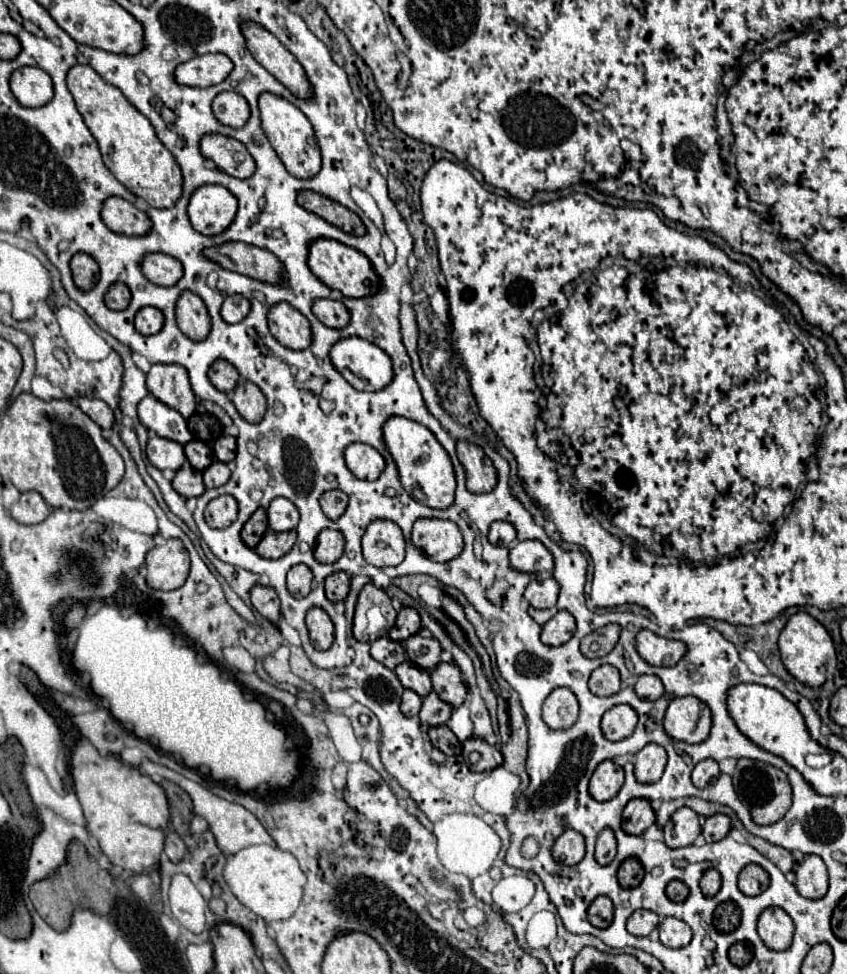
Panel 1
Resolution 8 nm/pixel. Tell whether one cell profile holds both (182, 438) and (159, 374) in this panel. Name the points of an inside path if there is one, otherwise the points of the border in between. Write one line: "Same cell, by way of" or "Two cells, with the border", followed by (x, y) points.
Two cells, with the border (149, 394), (152, 394), (164, 405), (168, 405), (168, 407), (178, 411), (187, 420)

